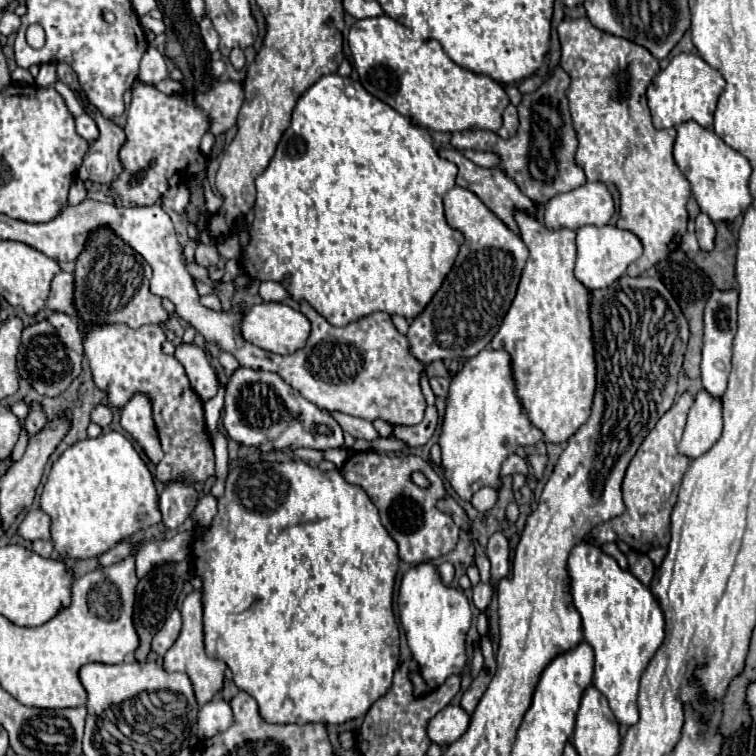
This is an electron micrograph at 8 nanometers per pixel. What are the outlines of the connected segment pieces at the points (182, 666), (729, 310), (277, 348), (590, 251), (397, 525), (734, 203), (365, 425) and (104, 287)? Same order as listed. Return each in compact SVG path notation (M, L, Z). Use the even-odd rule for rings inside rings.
M194 590L186 596L180 612L182 612L182 632L174 646L164 654L164 670L166 672L186 672L194 684L194 692L198 698L198 704L204 706L210 702L220 690L222 690L222 680L224 680L224 670L226 664L222 660L208 658L204 652L204 624L202 624L202 590Z
M714 290L704 308L704 348L702 348L702 384L704 388L714 394L722 396L728 384L730 368L732 368L732 340L736 334L736 306L738 306L738 290Z
M262 302L258 306L252 306L244 314L244 318L240 322L240 332L242 332L244 340L248 340L248 342L252 342L264 350L270 350L276 354L292 354L306 344L308 334L310 334L310 322L302 312L290 308L288 304Z
M582 226L576 232L576 248L578 248L578 258L576 258L576 268L574 274L576 278L590 290L606 288L618 278L626 274L626 268L642 256L642 242L640 238L630 232L622 230L618 226Z
M364 450L364 452L352 452L340 472L346 482L360 486L368 494L372 504L380 510L384 528L398 542L400 560L408 564L428 562L428 560L446 556L448 552L456 548L460 528L454 524L454 520L448 514L436 508L438 500L447 498L448 495L444 482L440 480L440 476L434 472L434 468L426 460L414 454ZM414 470L420 470L428 476L432 484L428 490L422 490L408 480L410 472Z
M688 120L678 126L678 136L674 142L674 160L682 174L688 178L700 210L706 212L712 222L740 220L740 216L752 202L748 192L748 178L752 168L740 152L730 148L720 136L714 134L714 130L702 128L700 124Z
M334 414L332 416L338 420L338 424L348 432L352 434L356 440L378 440L380 434L374 430L374 426L362 418L354 418L354 416L346 416L346 414Z
M98 228L92 232L90 242L76 262L76 306L78 316L84 322L124 322L130 328L144 324L164 324L168 312L162 308L160 298L150 294L148 284L152 270L140 254L134 254L120 238L114 238L110 230Z

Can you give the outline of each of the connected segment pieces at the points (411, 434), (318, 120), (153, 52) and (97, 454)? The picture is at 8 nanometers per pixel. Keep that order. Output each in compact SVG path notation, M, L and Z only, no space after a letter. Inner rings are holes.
M428 406L426 416L420 424L416 424L416 426L394 426L394 436L400 438L402 442L406 442L410 448L418 448L418 446L424 446L434 436L436 424L438 424L436 408Z
M338 74L322 76L300 96L292 114L292 124L282 134L272 162L256 178L258 194L254 202L254 222L250 228L250 242L242 254L242 266L250 278L280 282L294 302L306 300L332 326L348 326L374 312L386 312L390 316L400 314L406 320L414 320L442 286L446 274L456 260L458 248L464 242L464 234L446 222L442 206L442 196L456 184L456 174L458 168L452 162L442 160L434 150L430 132L418 124L412 124L410 116L402 116L382 100L374 98L362 88L360 82L354 82L352 78L342 78Z
M148 48L142 62L140 62L140 74L138 78L144 84L158 84L162 80L166 80L168 74L168 66L166 66L166 58L156 50L156 48Z
M114 430L76 442L54 462L40 496L40 508L52 518L52 542L64 558L100 556L124 538L162 520L146 462L134 444Z

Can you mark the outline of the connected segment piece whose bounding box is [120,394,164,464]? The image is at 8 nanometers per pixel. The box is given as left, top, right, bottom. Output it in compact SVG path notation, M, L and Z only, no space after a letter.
M134 394L128 400L128 404L122 408L120 424L138 440L138 444L144 448L144 452L154 464L162 460L164 452L160 448L160 440L156 438L152 420L152 398L148 394Z

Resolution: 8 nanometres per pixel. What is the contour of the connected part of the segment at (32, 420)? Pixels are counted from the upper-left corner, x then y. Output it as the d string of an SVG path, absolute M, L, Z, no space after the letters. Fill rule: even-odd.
M30 404L30 412L28 412L28 418L26 418L28 438L36 436L44 426L46 426L46 416L44 416L40 404Z

